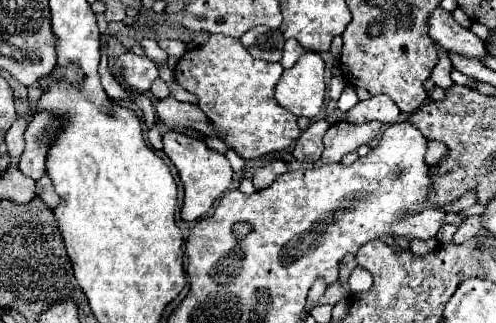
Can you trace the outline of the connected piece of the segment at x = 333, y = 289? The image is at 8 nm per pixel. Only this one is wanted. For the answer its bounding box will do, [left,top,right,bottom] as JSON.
[317,280,351,306]

